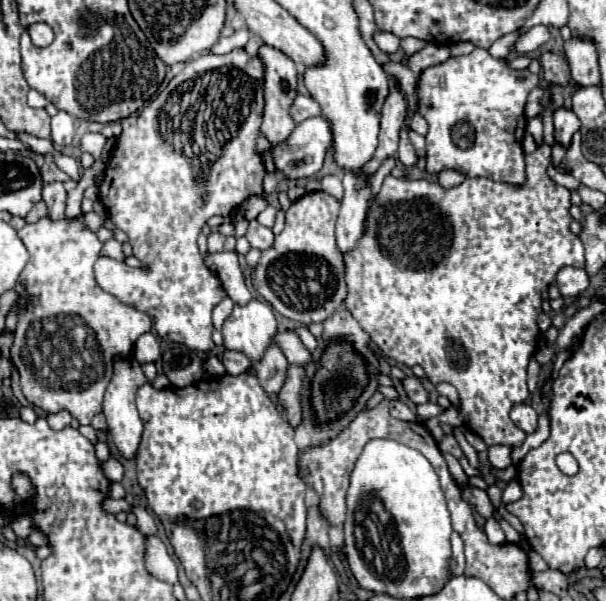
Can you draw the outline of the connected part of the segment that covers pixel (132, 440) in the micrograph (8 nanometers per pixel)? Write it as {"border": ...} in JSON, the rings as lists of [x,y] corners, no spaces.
{"border":[[[115,356],[113,358],[113,378],[111,378],[111,382],[107,386],[107,392],[105,392],[105,398],[103,398],[103,414],[107,418],[107,426],[109,426],[109,432],[115,440],[115,446],[119,448],[119,452],[125,458],[133,458],[135,450],[139,446],[139,438],[141,438],[141,432],[143,432],[143,422],[137,414],[135,394],[137,394],[137,388],[141,388],[147,382],[149,380],[141,372],[141,366],[133,356]]]}

